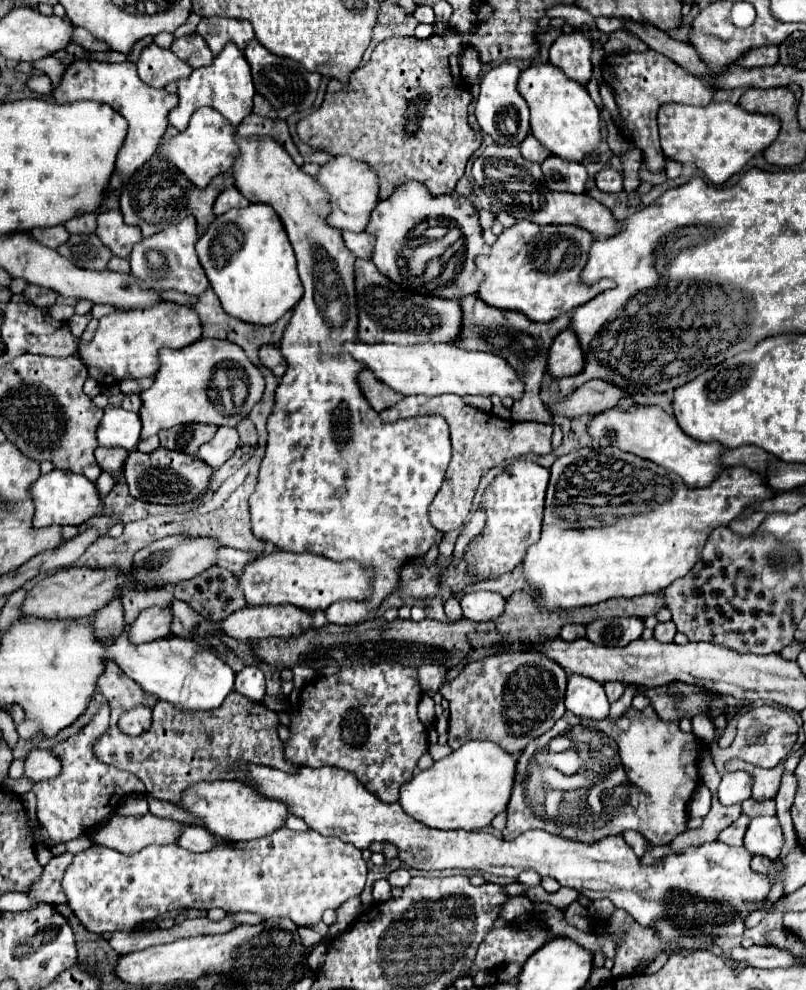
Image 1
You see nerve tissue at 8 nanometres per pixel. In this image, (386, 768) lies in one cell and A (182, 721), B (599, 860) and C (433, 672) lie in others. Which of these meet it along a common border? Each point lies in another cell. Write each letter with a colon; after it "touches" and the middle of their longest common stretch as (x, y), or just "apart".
A: touches (286, 759)
B: touches (353, 777)
C: touches (418, 681)

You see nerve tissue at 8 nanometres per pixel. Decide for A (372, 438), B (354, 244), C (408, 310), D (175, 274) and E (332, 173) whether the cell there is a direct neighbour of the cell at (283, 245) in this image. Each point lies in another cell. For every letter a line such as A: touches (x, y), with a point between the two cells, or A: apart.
A: touches (290, 246)
B: apart
C: apart
D: touches (200, 263)
E: apart

